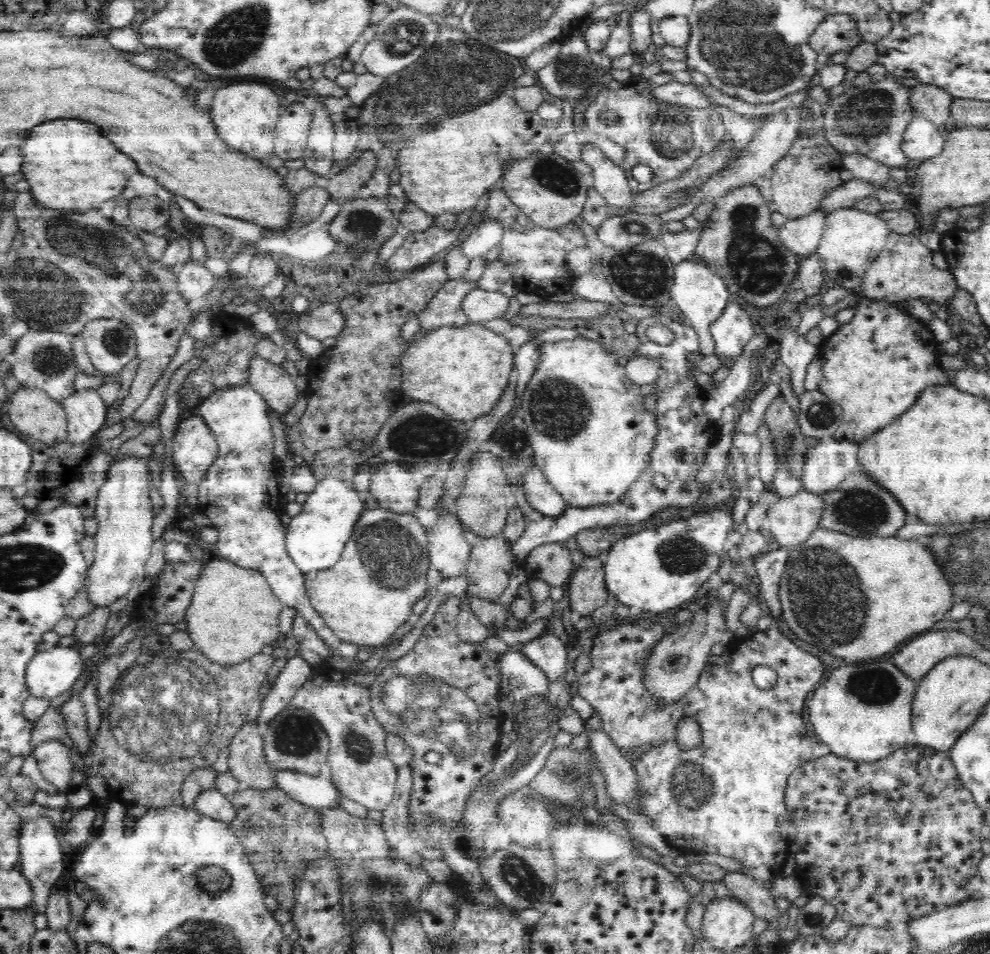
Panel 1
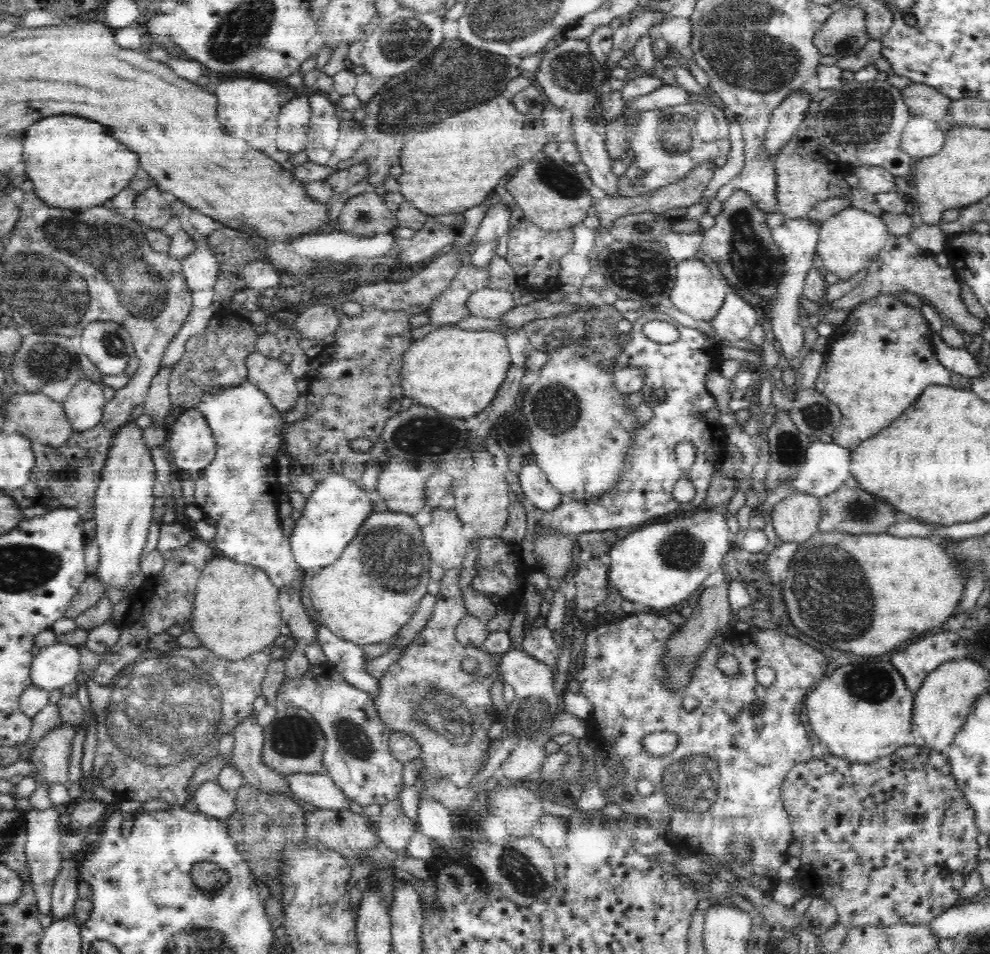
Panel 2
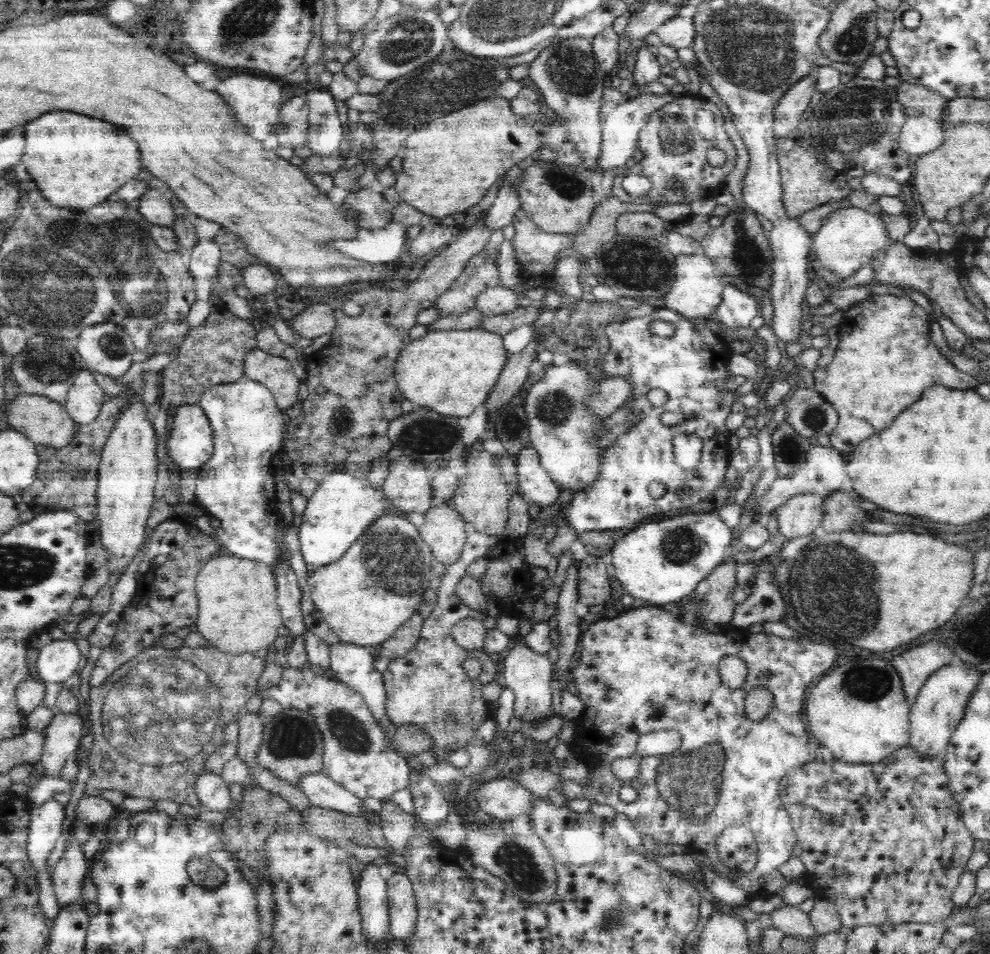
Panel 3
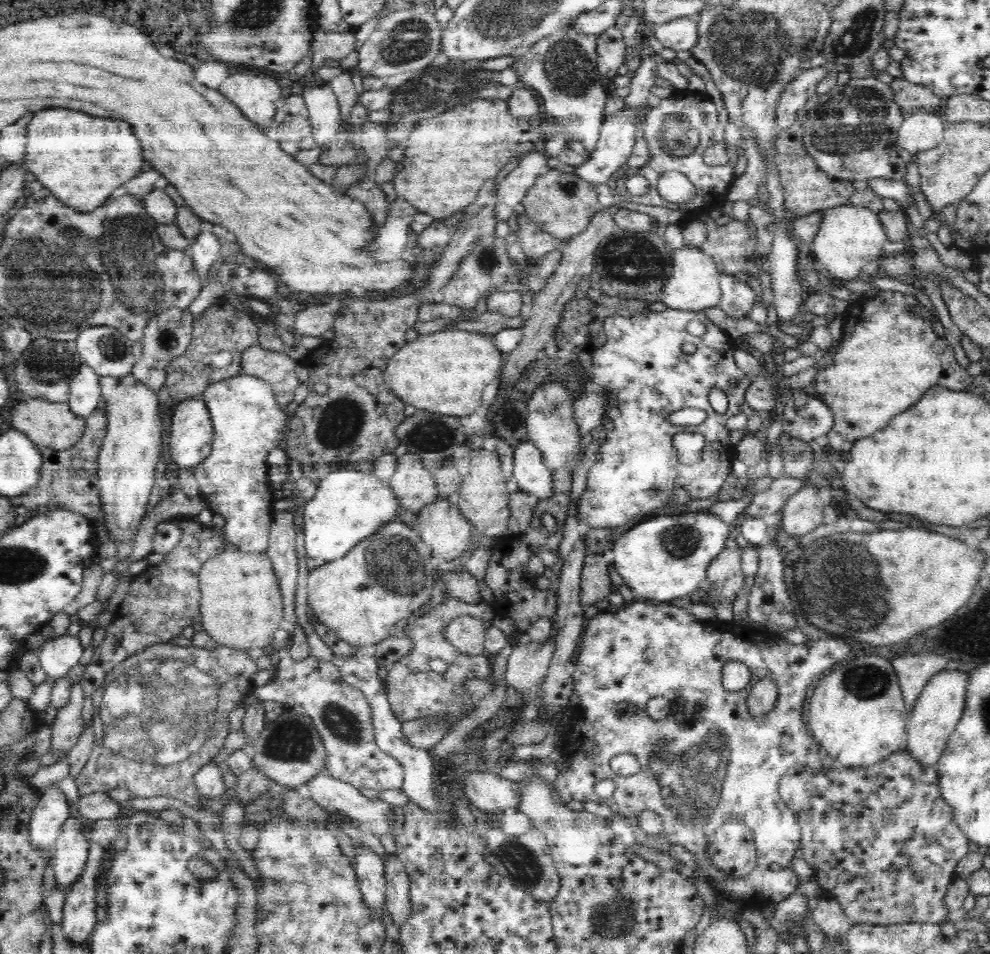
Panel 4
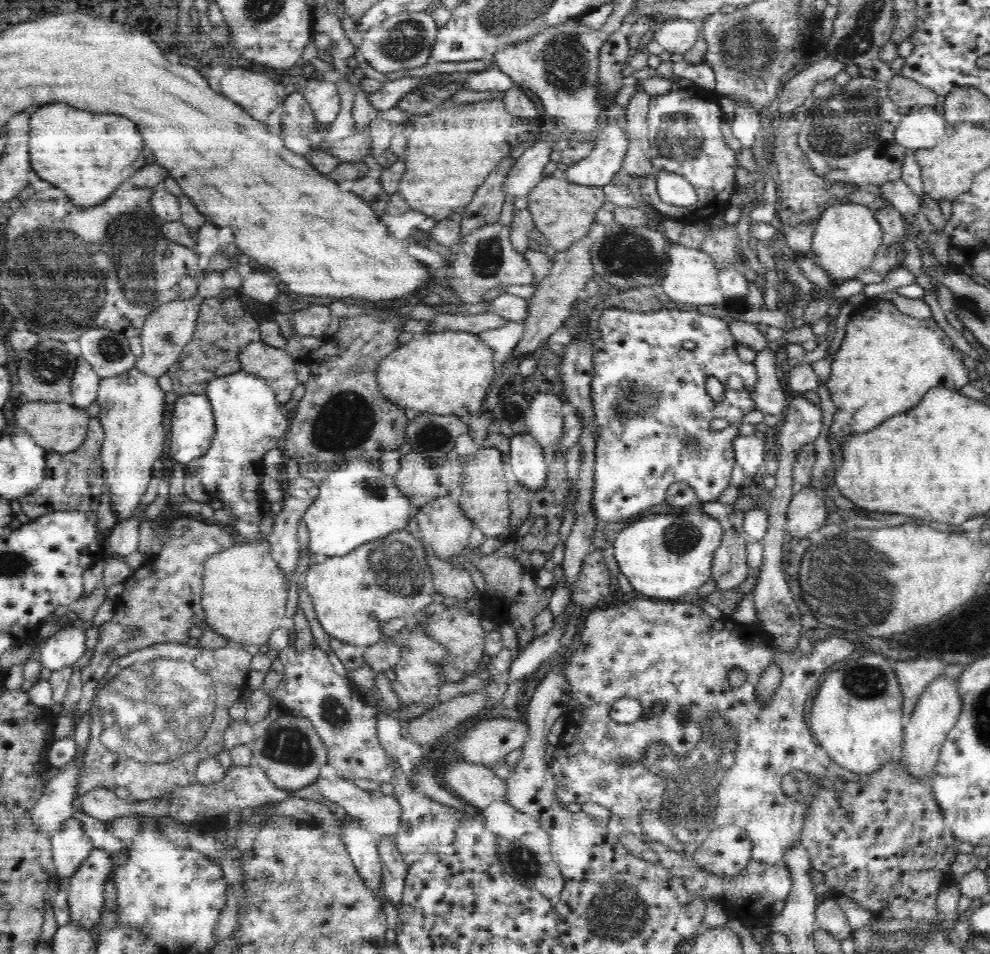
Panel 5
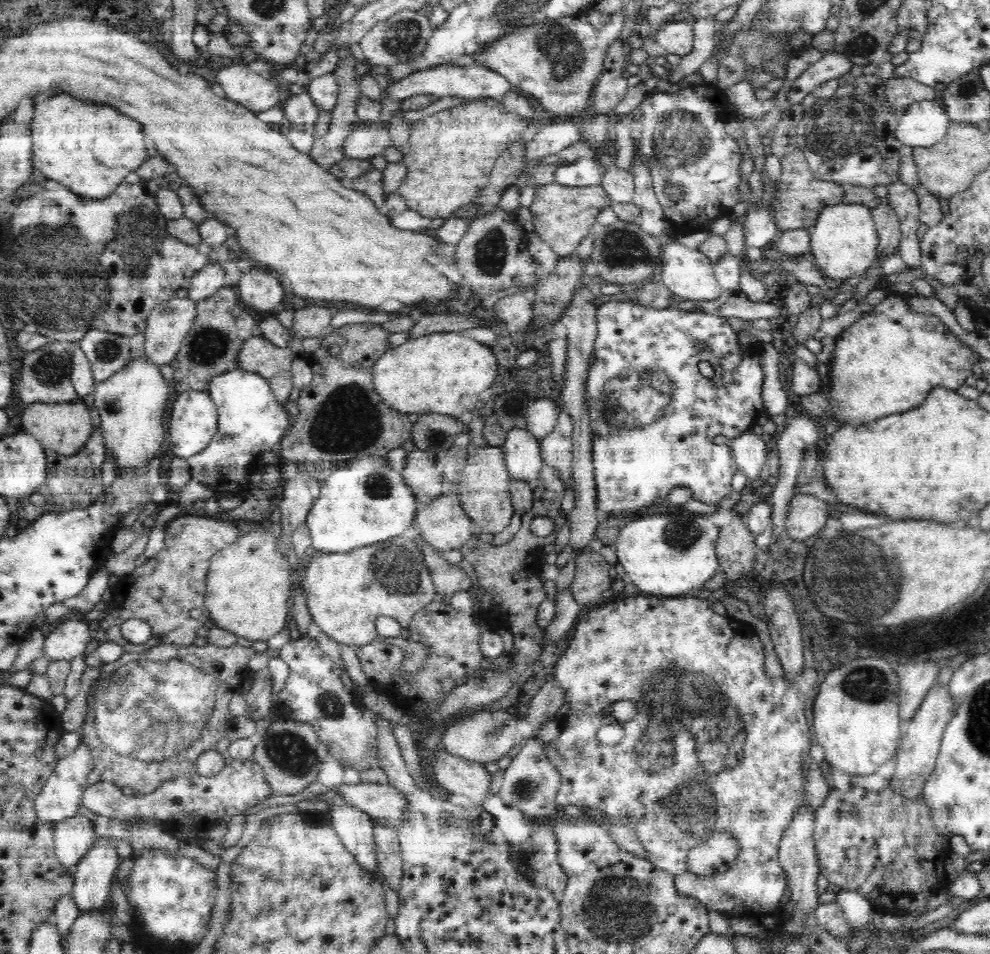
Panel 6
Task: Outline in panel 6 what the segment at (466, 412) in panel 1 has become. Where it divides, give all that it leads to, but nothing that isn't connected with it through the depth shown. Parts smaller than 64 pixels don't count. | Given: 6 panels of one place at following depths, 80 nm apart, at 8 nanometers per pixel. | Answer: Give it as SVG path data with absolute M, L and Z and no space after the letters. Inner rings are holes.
M458 332L430 334L390 348L372 366L372 382L382 400L394 410L459 417L472 412L478 394L496 380L498 364L492 349Z

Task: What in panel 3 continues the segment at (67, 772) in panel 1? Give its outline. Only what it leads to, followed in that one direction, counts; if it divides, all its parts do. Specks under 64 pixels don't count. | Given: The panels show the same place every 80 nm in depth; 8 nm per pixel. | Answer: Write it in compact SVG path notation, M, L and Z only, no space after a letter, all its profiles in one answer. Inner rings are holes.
M56 711L53 722L45 730L42 754L36 763L48 778L58 778L64 764L75 754L82 736L82 714L62 714Z

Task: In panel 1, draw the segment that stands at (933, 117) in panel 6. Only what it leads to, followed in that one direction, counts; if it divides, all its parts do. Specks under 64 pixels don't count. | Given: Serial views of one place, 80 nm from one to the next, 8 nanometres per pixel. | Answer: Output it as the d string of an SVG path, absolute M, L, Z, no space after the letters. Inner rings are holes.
M916 114L910 124L908 124L906 132L904 132L901 149L912 162L919 163L928 160L928 158L938 156L938 154L942 152L945 141L945 139L941 137L942 133L944 133L944 131L941 127L925 118L922 118L920 114Z

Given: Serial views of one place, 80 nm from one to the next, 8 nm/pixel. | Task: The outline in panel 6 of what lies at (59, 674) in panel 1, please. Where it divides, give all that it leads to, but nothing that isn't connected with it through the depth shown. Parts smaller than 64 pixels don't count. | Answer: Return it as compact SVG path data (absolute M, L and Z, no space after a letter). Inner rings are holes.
M86 619L66 620L58 625L45 638L43 656L49 662L58 662L58 660L70 661L72 658L82 655L91 640L87 623Z

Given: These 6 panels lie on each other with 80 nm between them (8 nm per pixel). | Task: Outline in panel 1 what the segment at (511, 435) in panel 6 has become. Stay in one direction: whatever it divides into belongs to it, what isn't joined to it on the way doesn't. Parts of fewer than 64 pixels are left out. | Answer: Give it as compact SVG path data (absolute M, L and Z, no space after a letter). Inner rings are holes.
M536 466L525 475L523 490L526 495L526 501L530 503L530 507L534 511L541 513L544 517L560 517L568 508L563 497L546 481L546 477L542 475L542 472Z

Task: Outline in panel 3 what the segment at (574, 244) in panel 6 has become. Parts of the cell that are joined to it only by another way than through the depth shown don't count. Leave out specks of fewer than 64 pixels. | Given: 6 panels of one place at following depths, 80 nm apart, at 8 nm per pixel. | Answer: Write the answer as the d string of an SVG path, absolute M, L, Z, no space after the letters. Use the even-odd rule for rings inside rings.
M534 161L528 166L517 184L517 193L521 209L535 222L538 228L552 234L574 234L585 226L592 216L594 207L597 205L596 198L592 194L592 179L588 170L580 172L578 166L558 166L554 162Z

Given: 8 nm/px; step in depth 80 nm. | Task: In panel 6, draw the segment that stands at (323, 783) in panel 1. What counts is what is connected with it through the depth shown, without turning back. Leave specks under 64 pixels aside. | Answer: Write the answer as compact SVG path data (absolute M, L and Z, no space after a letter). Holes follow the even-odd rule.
M340 783L334 788L340 800L368 814L373 824L399 828L406 808L405 796L391 784Z

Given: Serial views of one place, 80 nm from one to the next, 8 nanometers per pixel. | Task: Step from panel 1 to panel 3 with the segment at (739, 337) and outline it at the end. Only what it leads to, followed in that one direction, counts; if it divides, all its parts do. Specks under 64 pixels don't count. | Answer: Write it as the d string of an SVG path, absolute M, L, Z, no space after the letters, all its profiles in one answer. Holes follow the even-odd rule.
M725 280L721 298L714 312L719 324L730 330L749 327L757 314L754 297L744 292L742 285Z

